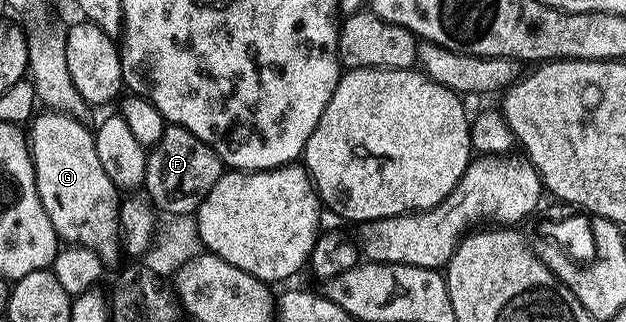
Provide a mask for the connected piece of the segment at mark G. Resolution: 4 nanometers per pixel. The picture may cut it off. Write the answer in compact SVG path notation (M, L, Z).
M57 110L42 112L33 115L30 121L30 151L42 206L61 241L75 242L82 247L92 248L100 257L109 258L115 254L116 247L119 249L122 244L120 212L118 199L116 200L118 189L116 185L108 183L106 170L100 168L98 150L95 146L96 137L89 131L90 128L84 125L83 119Z

